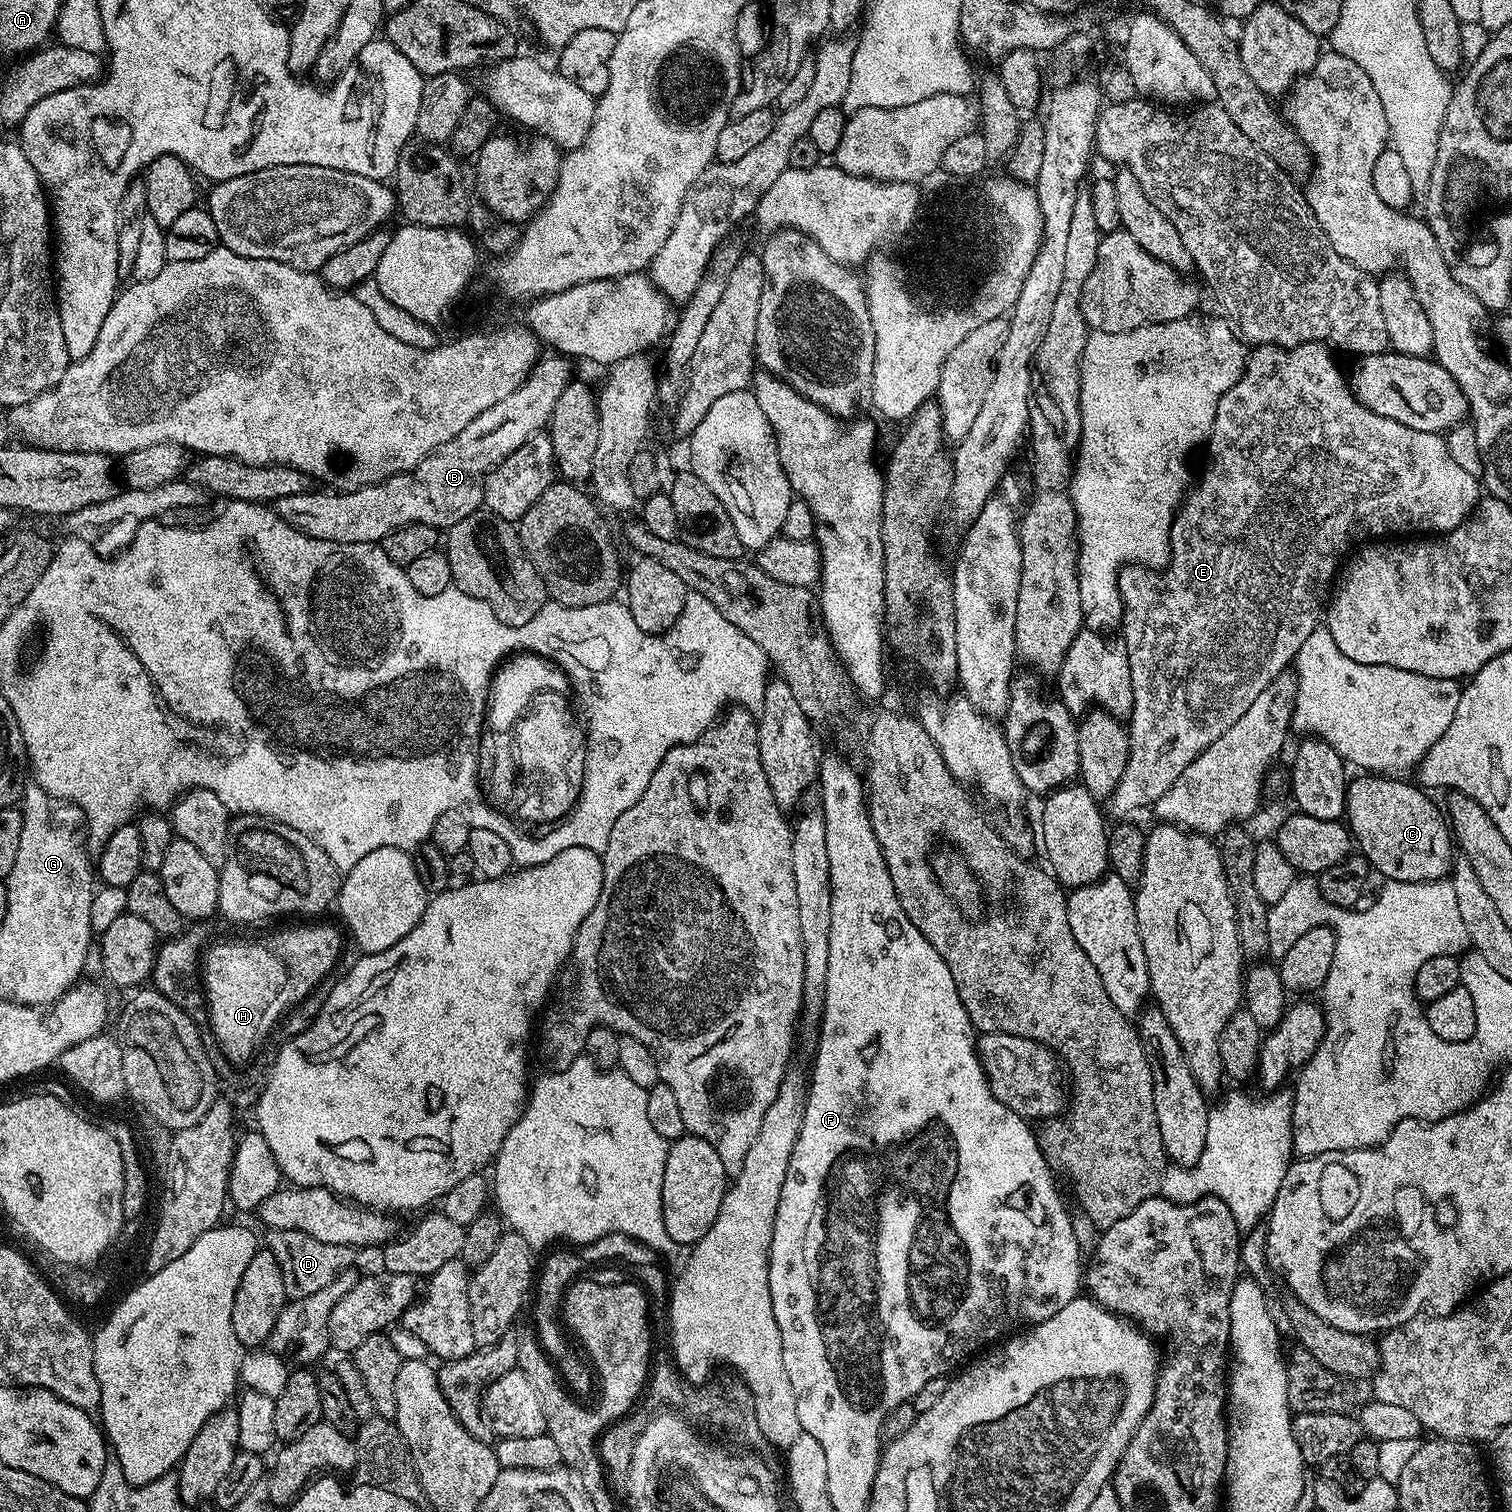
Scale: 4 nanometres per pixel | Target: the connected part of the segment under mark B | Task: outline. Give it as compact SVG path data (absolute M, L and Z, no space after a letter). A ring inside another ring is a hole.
M563 354L548 355L536 361L531 374L525 378L524 384L518 390L514 390L514 394L509 394L502 402L494 402L490 410L482 410L482 414L478 414L478 418L474 418L474 422L470 422L470 426L466 426L462 434L450 438L450 442L431 452L425 460L418 462L418 466L414 466L409 472L391 476L377 484L362 486L353 492L309 490L302 494L280 496L274 502L276 515L308 536L343 544L354 542L380 544L389 534L402 526L428 524L437 530L447 530L458 522L462 522L462 518L470 518L470 514L481 511L484 502L484 477L506 457L514 454L514 450L518 450L522 442L529 440L535 432L541 431L551 421L554 402L558 402L562 390L566 390L566 386L574 379L573 361L569 357Z

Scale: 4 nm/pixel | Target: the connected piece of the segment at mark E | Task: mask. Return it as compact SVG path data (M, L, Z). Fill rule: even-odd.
M1317 342L1299 344L1293 348L1284 348L1280 344L1257 344L1247 353L1244 372L1238 382L1234 382L1234 386L1230 386L1230 390L1222 394L1218 402L1212 433L1206 438L1208 461L1204 464L1204 473L1197 484L1195 481L1189 487L1184 503L1176 510L1170 534L1172 555L1169 556L1168 563L1162 571L1141 568L1139 564L1130 564L1120 569L1116 585L1120 591L1122 621L1124 620L1122 643L1128 651L1130 682L1134 686L1134 706L1126 724L1130 754L1118 786L1106 801L1109 817L1128 818L1131 817L1128 816L1131 812L1136 812L1139 808L1151 809L1155 806L1158 798L1162 798L1162 794L1166 794L1166 790L1170 790L1170 786L1178 782L1182 770L1186 770L1186 766L1190 766L1190 762L1194 762L1198 754L1218 742L1218 738L1222 738L1222 734L1226 734L1226 730L1230 730L1230 726L1234 726L1234 722L1238 722L1238 718L1242 718L1242 714L1250 710L1254 698L1258 698L1258 694L1262 694L1262 690L1266 690L1266 686L1270 686L1270 682L1295 661L1298 650L1302 650L1302 642L1310 638L1315 628L1321 627L1322 613L1325 611L1330 589L1337 579L1338 569L1354 546L1373 538L1396 538L1401 534L1453 532L1472 515L1481 499L1481 481L1466 474L1466 470L1462 470L1462 466L1458 466L1454 458L1450 458L1448 441L1441 433L1410 430L1410 426L1402 426L1402 422L1382 418L1382 414L1374 414L1374 410L1362 406L1362 402L1358 402L1352 393L1345 369L1343 372L1328 352L1331 352L1329 345Z

